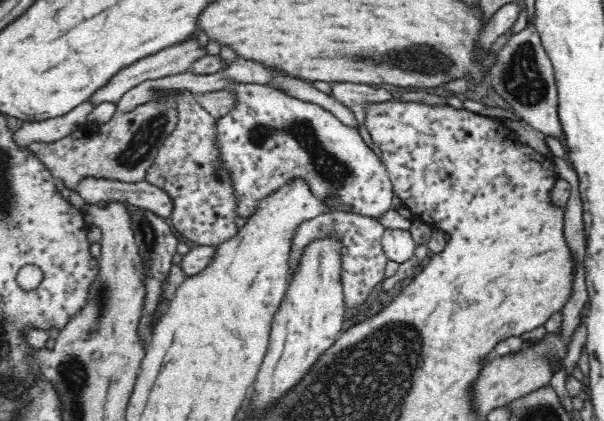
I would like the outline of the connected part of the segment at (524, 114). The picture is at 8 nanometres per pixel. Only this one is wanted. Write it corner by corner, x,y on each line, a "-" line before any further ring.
529,23
520,32
510,36
498,51
494,64
489,68
488,77
497,96
509,104
520,119
543,134
563,135
558,115
559,101
553,65
541,44
534,24

